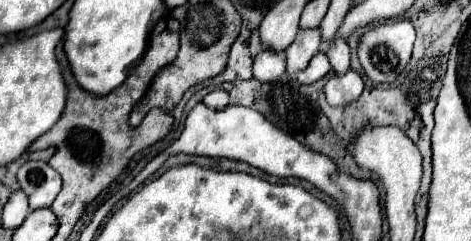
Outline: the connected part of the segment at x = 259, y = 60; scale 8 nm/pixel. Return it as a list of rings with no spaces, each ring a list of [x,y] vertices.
[[[271,49],[261,51],[253,61],[253,77],[263,81],[263,83],[275,81],[279,75],[285,73],[285,69],[287,69],[285,67],[285,55],[271,51]]]

